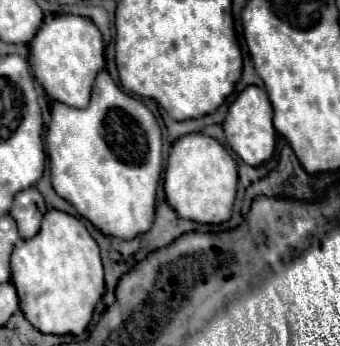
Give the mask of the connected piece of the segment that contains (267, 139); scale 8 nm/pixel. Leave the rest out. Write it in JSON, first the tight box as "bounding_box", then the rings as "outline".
{"bounding_box":[223,86,275,166],"outline":[[[247,86],[237,100],[229,106],[229,114],[223,122],[225,138],[231,150],[249,166],[267,162],[275,152],[275,128],[273,128],[273,106],[269,104],[267,92],[259,86]]]}

